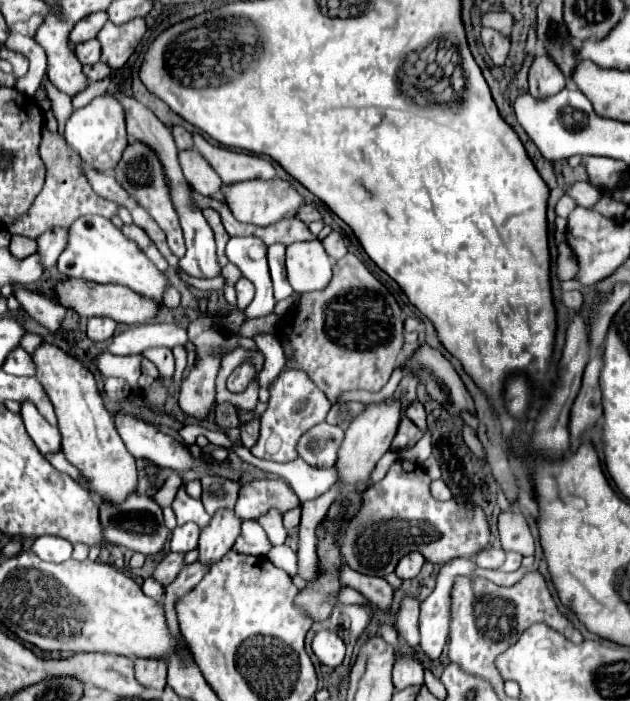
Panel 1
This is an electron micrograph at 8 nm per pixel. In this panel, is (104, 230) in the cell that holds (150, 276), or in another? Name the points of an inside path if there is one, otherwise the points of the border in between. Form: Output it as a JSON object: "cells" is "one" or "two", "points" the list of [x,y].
{"cells":"one","points":[[142,276]]}

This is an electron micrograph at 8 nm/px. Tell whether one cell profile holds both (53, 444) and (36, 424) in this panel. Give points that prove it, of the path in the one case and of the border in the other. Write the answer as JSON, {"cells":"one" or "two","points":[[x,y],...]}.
{"cells":"one","points":[[43,433]]}

